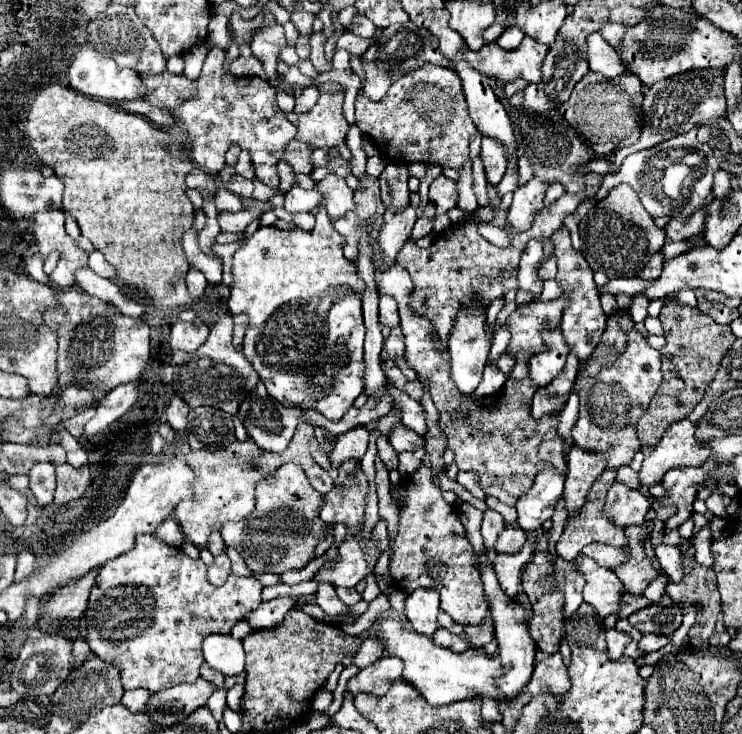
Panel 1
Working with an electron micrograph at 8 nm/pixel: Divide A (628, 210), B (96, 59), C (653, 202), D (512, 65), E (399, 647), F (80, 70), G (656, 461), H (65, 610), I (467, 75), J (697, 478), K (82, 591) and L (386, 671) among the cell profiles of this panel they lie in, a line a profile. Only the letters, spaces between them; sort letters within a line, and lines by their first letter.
A
B F
C
D
E
G
H K
I
J
L

